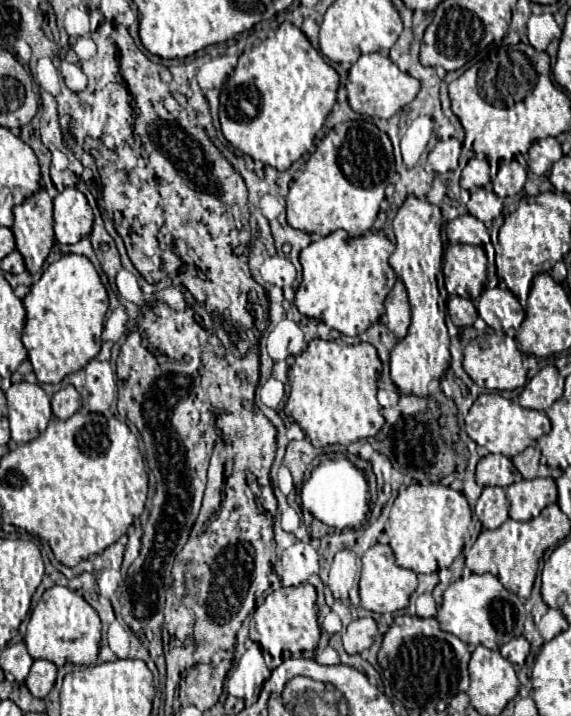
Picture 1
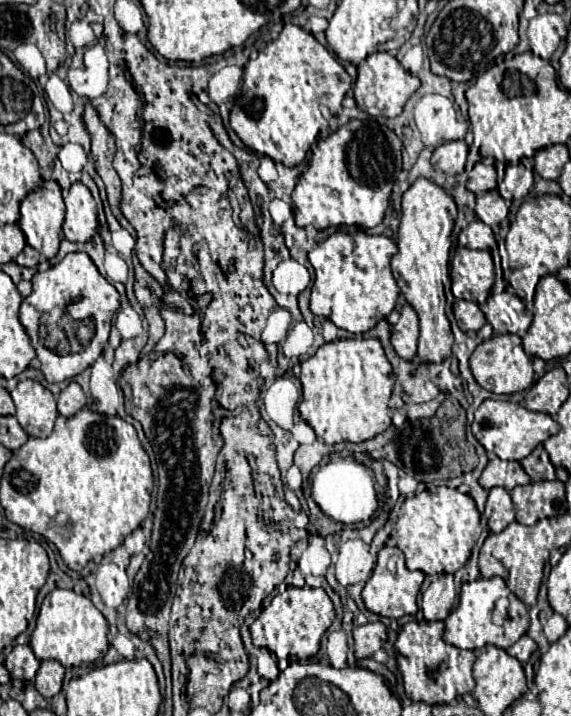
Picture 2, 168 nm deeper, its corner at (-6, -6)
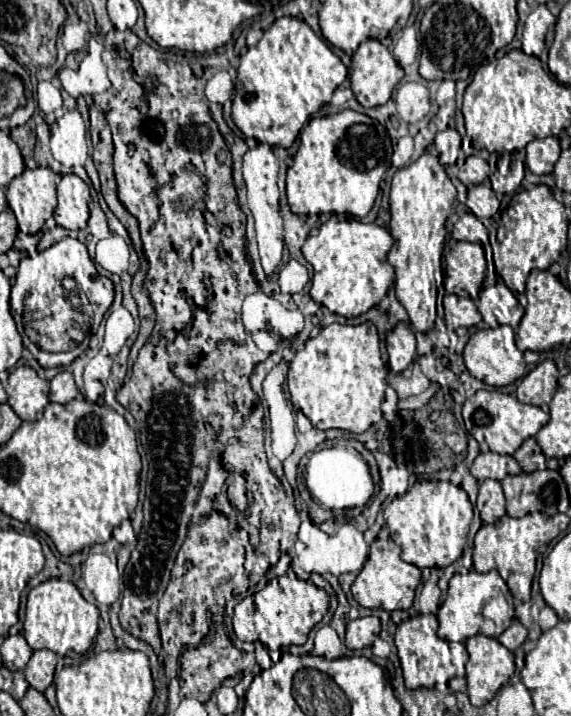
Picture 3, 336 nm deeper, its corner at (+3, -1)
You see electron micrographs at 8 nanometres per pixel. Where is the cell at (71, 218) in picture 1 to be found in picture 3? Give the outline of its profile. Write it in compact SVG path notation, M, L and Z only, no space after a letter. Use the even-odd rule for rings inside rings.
M64 174L58 182L58 208L54 220L66 230L82 230L88 222L88 186L76 174Z

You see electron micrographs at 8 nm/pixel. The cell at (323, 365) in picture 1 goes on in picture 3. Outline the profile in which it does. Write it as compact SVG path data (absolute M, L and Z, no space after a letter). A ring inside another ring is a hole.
M364 322L360 326L330 324L322 328L318 336L310 338L302 350L296 352L288 370L288 388L290 388L292 404L300 408L304 416L312 422L312 426L316 426L318 430L340 428L352 434L360 434L382 418L380 404L384 400L384 390L388 386L386 376L388 376L388 368L380 358L380 340L376 326L372 322Z

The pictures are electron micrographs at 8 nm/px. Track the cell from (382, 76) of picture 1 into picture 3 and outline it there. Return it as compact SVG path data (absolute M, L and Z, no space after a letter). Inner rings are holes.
M366 40L358 46L358 50L352 54L352 64L350 64L350 88L356 96L356 100L364 108L374 108L382 106L390 100L392 90L396 84L404 78L404 70L398 66L398 62L392 58L390 50L382 46L378 40Z

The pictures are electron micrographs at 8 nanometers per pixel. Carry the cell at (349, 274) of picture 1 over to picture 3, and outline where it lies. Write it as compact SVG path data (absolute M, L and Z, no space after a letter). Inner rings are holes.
M332 216L314 234L310 234L302 246L304 258L314 268L310 288L312 300L348 320L368 312L394 284L394 268L386 262L392 242L390 232L378 224L340 220L338 216Z

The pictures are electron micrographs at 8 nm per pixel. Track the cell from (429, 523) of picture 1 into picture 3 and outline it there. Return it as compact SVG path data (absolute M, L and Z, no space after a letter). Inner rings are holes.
M418 480L404 496L394 498L384 508L386 528L402 548L402 560L418 568L446 568L462 556L468 532L477 532L483 522L475 515L468 494L450 482Z

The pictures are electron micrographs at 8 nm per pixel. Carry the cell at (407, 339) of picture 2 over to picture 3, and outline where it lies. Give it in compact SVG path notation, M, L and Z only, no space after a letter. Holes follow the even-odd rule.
M396 324L386 336L388 366L394 372L406 370L416 354L416 336L410 324Z

